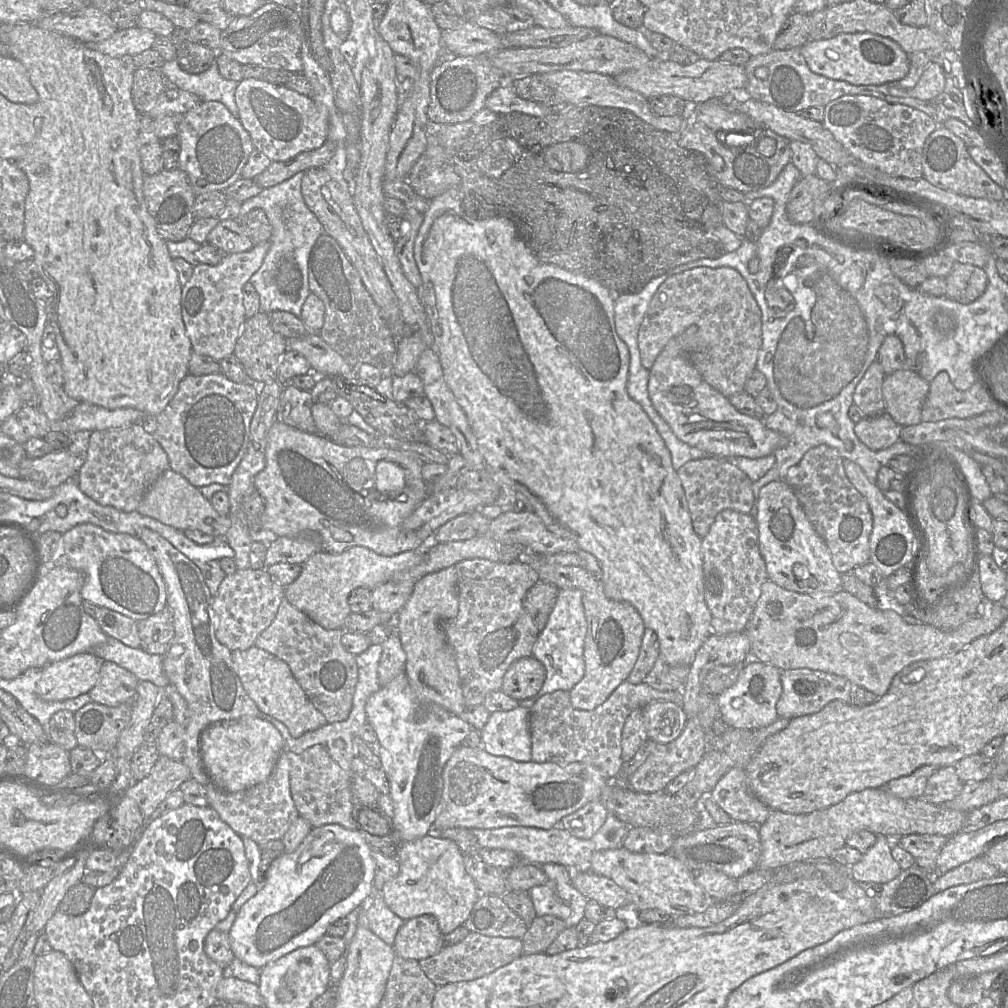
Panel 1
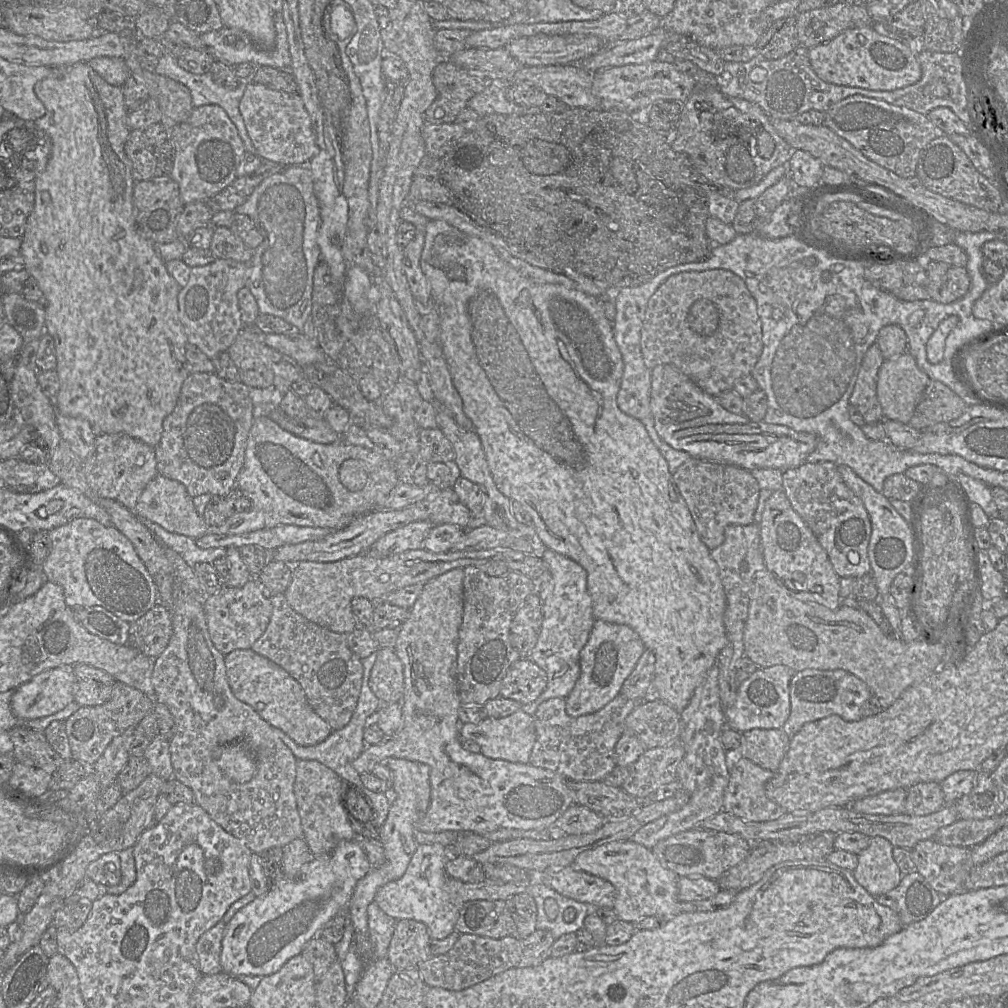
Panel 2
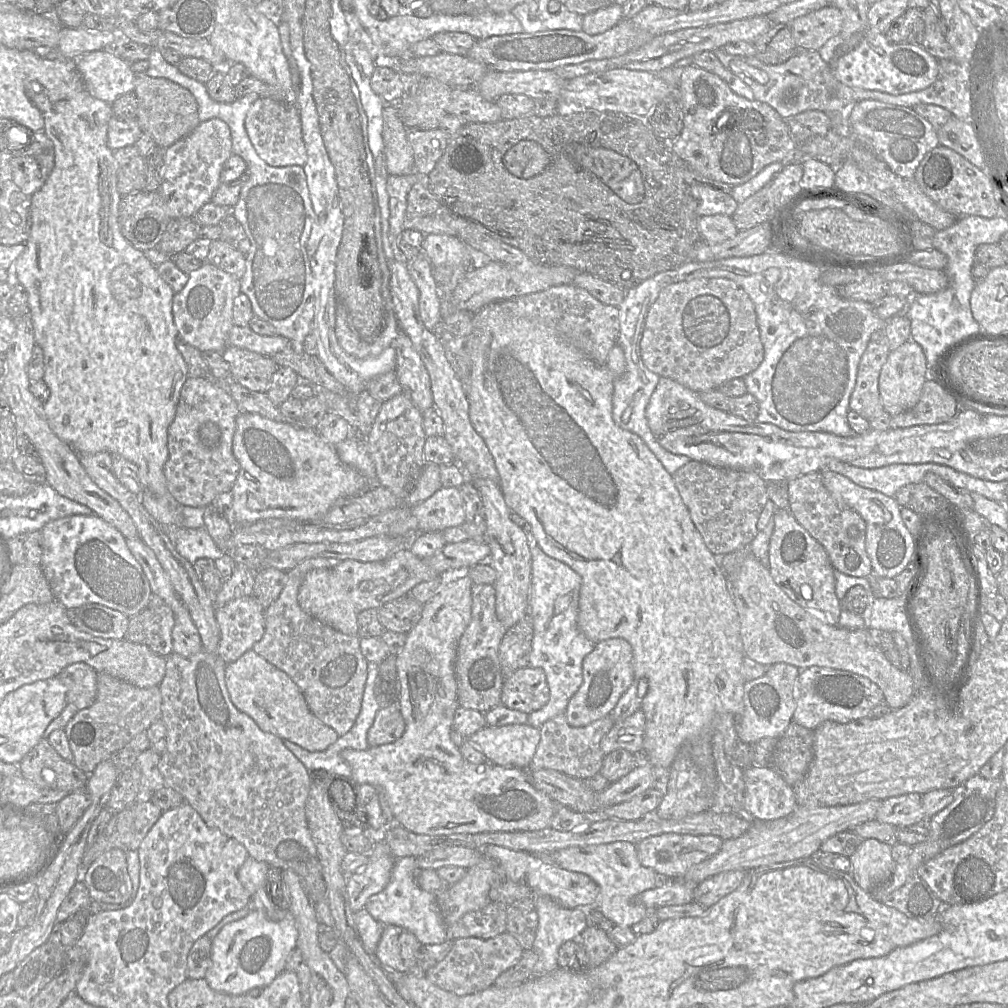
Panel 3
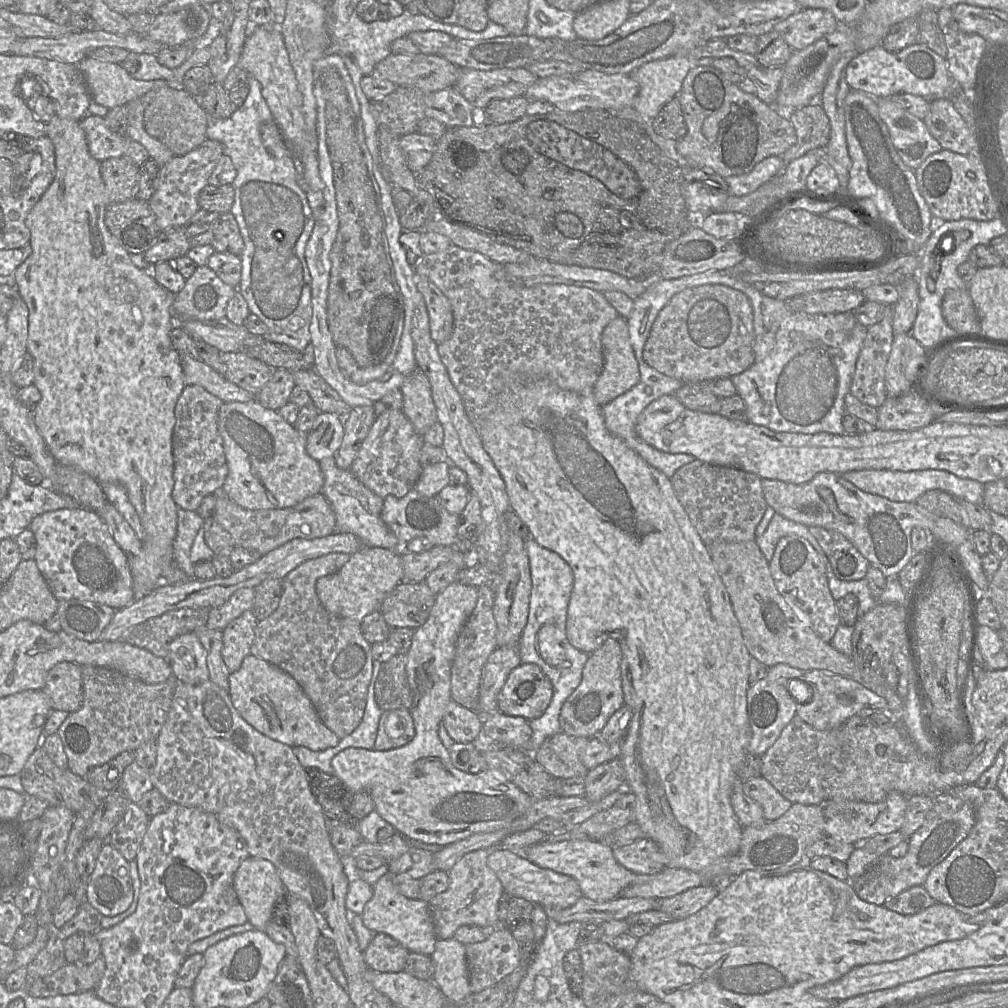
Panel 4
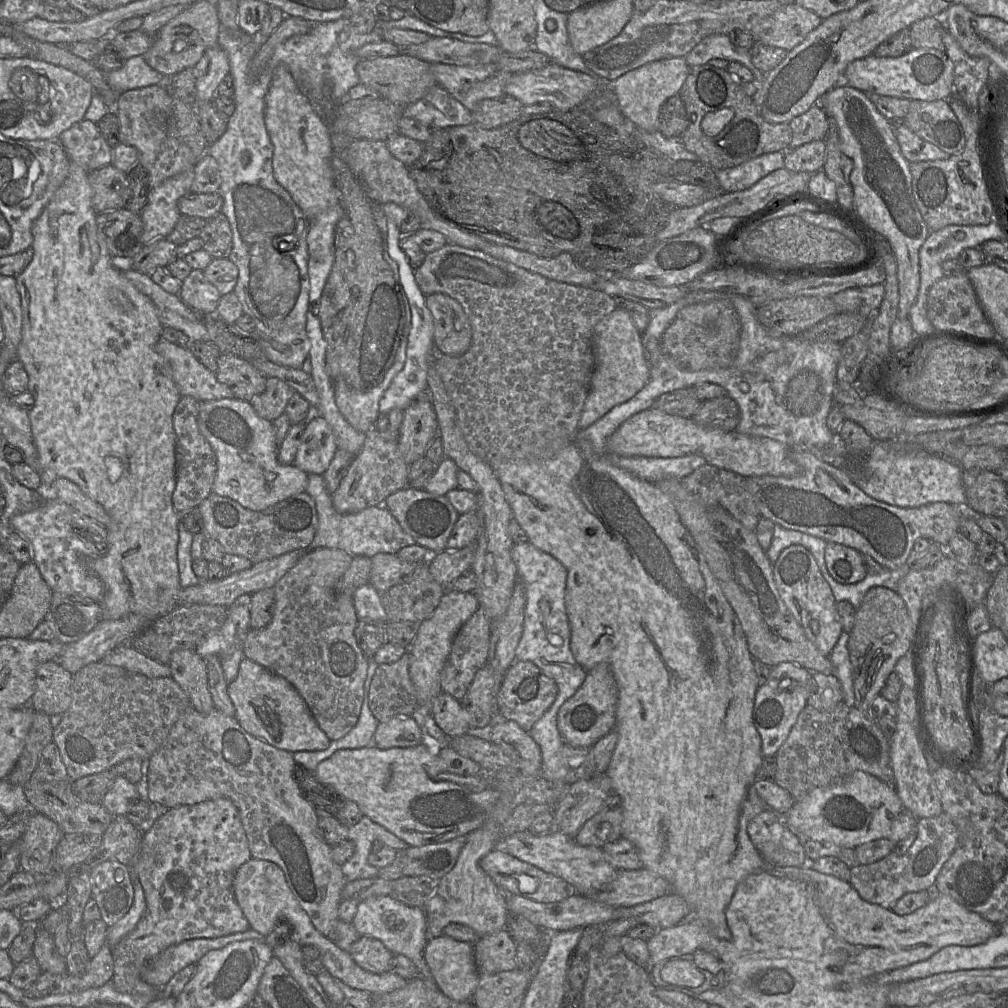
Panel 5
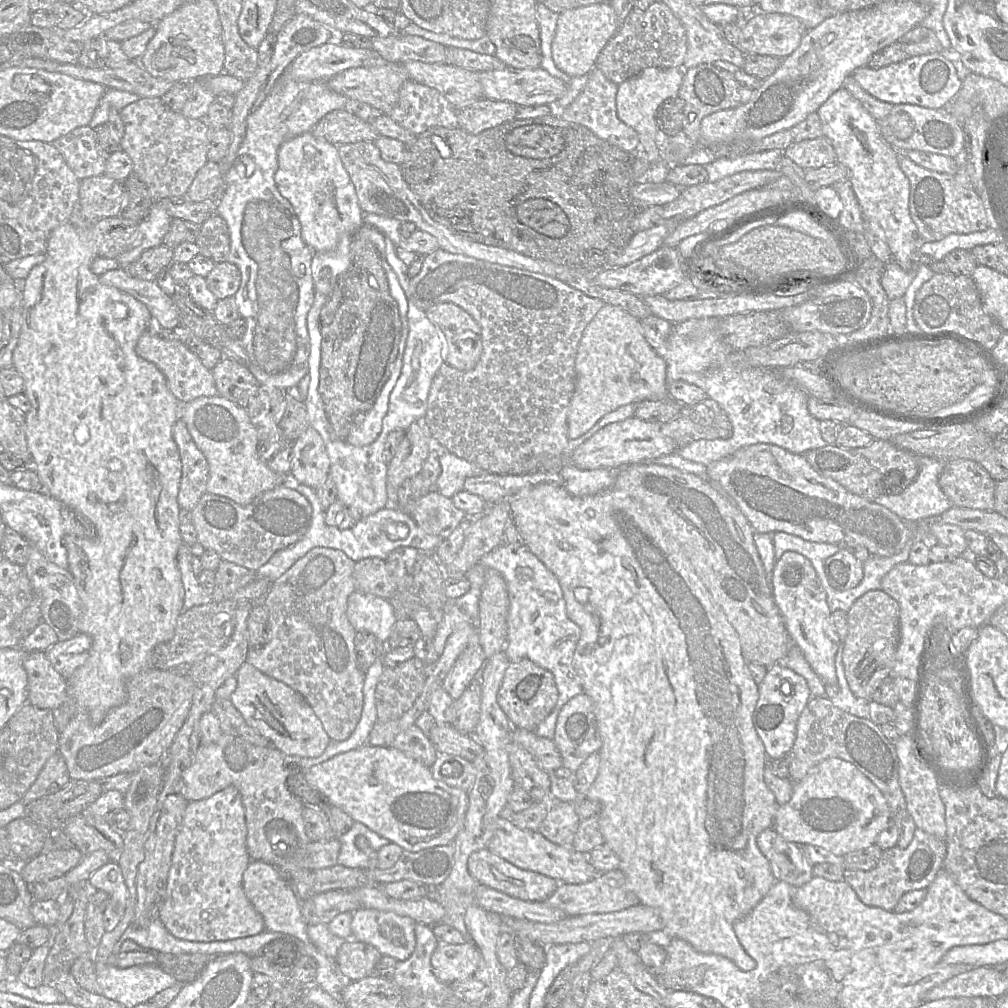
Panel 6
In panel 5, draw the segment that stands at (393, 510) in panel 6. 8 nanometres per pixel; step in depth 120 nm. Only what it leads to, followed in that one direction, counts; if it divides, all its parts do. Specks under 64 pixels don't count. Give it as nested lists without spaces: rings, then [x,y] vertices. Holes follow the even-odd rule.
[[[309,474],[305,491],[316,505],[318,525],[310,549],[327,547],[343,549],[354,556],[371,558],[378,553],[396,554],[400,549],[416,544],[407,534],[390,510],[383,505],[370,506],[357,513],[340,514],[332,504],[332,495],[327,491],[322,475]]]

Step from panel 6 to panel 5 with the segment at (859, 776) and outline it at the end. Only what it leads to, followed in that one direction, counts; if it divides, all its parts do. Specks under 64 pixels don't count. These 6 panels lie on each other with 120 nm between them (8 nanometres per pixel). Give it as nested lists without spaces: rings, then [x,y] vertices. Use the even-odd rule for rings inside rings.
[[[858,770],[829,786],[813,788],[795,800],[791,809],[782,817],[788,829],[802,840],[856,848],[873,840],[889,838],[892,821],[903,809],[904,805],[895,787]]]

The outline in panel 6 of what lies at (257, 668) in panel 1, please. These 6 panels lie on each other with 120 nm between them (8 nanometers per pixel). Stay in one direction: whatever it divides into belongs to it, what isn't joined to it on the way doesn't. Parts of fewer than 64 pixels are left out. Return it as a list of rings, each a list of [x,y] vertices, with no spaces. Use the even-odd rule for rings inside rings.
[[[247,661],[239,668],[236,680],[237,687],[231,695],[231,702],[247,724],[267,738],[272,746],[288,756],[315,758],[324,752],[331,739],[300,693]]]

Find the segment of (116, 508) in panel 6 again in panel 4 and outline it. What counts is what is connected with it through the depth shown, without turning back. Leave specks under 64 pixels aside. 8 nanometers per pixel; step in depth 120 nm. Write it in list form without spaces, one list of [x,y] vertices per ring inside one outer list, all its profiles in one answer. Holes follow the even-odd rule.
[[[55,115],[46,124],[46,137],[52,141],[55,149],[55,177],[27,215],[25,224],[30,231],[29,245],[32,253],[17,267],[10,278],[29,312],[27,352],[31,354],[34,361],[33,384],[41,393],[41,400],[32,407],[32,417],[49,452],[58,463],[76,467],[99,483],[119,483],[124,486],[128,499],[134,506],[145,530],[141,552],[138,555],[128,556],[134,598],[142,598],[158,587],[164,578],[167,578],[169,566],[174,562],[173,542],[177,533],[178,506],[172,498],[174,486],[172,437],[175,425],[175,406],[185,387],[181,356],[172,345],[170,338],[170,332],[176,325],[173,311],[175,295],[154,279],[150,266],[147,269],[137,268],[132,263],[130,254],[107,229],[104,219],[110,202],[100,174],[100,162],[89,153],[86,135],[80,126],[80,121]]]

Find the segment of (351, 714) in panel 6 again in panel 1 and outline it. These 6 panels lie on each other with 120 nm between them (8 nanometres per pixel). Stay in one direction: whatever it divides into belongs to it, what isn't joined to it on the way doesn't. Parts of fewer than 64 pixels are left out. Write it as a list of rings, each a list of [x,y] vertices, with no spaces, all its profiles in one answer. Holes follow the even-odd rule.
[[[283,599],[275,619],[254,643],[256,647],[288,664],[309,700],[328,723],[341,722],[348,718],[358,681],[356,656],[342,646],[343,633],[342,629],[324,629],[291,605],[287,599]]]

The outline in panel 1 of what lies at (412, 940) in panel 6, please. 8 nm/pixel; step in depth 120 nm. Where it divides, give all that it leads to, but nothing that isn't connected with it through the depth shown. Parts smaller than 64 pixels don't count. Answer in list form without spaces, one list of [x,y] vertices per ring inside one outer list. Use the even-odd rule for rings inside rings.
[[[435,835],[402,842],[397,853],[399,873],[376,893],[380,893],[388,908],[404,921],[432,915],[441,934],[446,935],[465,922],[480,896],[473,879],[465,871],[463,857],[452,840]]]

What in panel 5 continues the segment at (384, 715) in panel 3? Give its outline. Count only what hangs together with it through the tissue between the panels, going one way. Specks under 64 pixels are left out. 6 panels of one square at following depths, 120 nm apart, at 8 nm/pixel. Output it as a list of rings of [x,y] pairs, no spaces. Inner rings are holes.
[[[412,716],[379,722],[373,736],[373,745],[379,749],[413,747],[421,743],[422,730]]]

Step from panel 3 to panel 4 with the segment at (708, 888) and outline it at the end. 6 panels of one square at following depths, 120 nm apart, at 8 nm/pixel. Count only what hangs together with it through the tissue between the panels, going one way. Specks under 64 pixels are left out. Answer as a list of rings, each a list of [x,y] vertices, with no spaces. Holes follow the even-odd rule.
[[[706,883],[673,897],[658,900],[655,909],[669,914],[674,920],[682,920],[707,906],[719,892],[716,884]]]

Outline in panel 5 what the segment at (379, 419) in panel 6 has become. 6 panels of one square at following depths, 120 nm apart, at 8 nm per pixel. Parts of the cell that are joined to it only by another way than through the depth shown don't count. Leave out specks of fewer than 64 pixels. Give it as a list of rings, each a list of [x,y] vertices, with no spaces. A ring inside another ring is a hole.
[[[401,340],[395,361],[383,381],[369,392],[350,388],[344,380],[334,382],[335,402],[346,421],[357,431],[368,433],[374,428],[379,413],[379,402],[393,378],[403,369],[408,340]]]

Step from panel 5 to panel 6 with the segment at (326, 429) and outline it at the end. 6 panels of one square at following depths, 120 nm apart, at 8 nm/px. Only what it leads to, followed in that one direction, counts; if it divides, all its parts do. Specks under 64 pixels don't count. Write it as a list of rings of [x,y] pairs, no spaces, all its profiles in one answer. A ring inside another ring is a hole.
[[[311,426],[292,443],[290,479],[315,490],[328,478],[330,461],[321,435]]]

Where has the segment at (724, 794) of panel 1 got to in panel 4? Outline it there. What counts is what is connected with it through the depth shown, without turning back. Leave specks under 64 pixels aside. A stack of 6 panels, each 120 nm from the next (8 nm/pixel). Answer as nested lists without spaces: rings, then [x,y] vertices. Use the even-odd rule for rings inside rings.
[[[762,775],[745,781],[744,790],[761,805],[765,821],[780,818],[792,806],[792,802],[786,799]]]

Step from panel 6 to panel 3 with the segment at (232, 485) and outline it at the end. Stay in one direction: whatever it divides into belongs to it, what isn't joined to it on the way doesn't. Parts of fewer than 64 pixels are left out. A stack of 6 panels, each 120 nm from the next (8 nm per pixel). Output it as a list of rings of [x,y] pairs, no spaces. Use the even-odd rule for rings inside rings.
[[[240,413],[236,418],[233,454],[240,466],[231,488],[233,502],[230,521],[234,525],[251,525],[266,519],[319,522],[338,499],[369,490],[365,477],[340,460],[336,446],[303,424],[276,422],[256,413]]]

